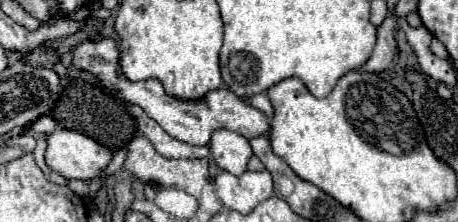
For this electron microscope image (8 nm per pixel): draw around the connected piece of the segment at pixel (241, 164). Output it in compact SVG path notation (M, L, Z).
M216 130L208 146L212 150L214 162L222 170L232 172L234 176L240 176L246 172L246 164L252 156L252 148L244 136L230 130Z

